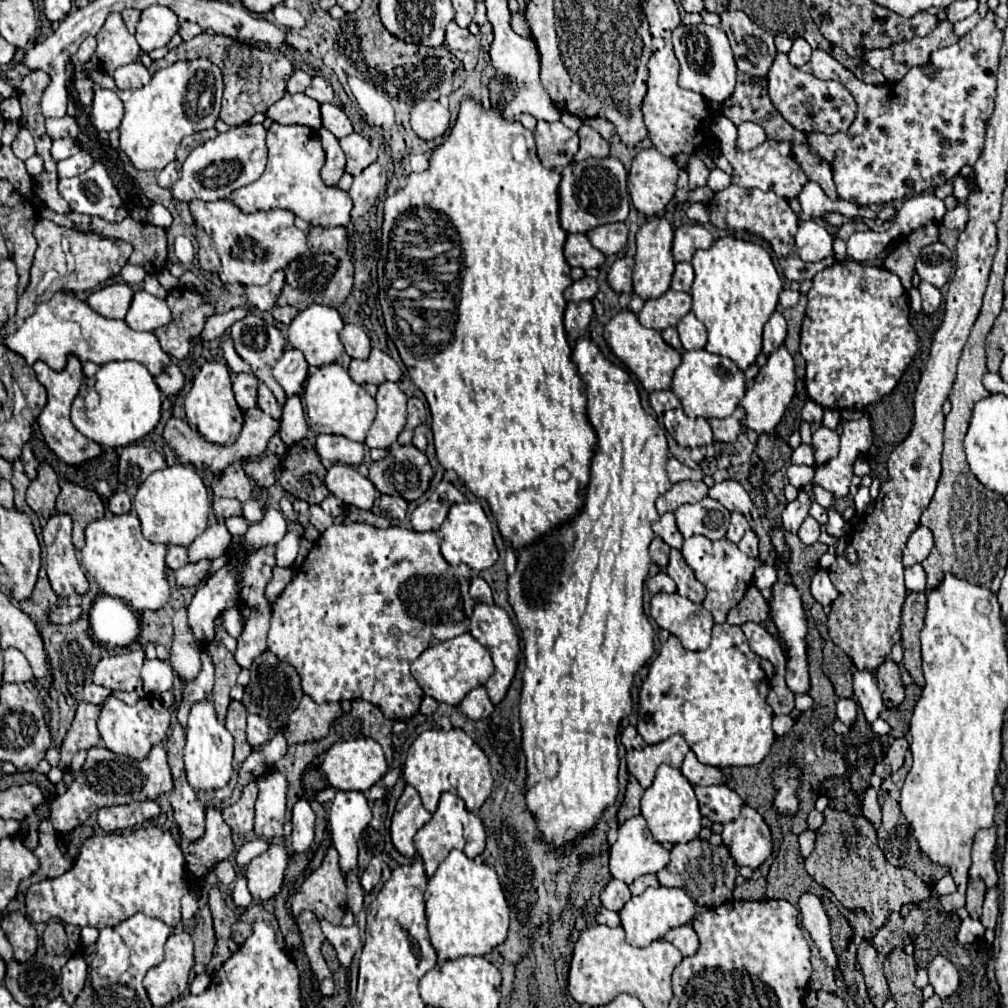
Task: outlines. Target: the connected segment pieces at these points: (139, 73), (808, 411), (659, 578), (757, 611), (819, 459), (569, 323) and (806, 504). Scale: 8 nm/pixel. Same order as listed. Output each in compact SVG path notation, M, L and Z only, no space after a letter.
M136 60L132 64L126 64L126 66L120 66L116 72L114 72L114 80L116 80L116 86L126 90L126 88L140 88L140 86L146 86L150 82L150 72L148 68Z
M808 400L806 406L804 406L804 410L802 410L802 420L810 422L810 424L820 422L822 420L822 406L816 404L816 402L812 402L812 400Z
M658 572L656 576L648 578L648 590L650 590L650 594L676 592L676 584L674 584L674 580L666 572Z
M752 584L748 590L746 590L746 596L744 600L730 610L730 616L728 616L728 624L744 624L744 622L756 622L756 624L762 624L766 618L768 618L768 612L770 612L770 606L766 602L766 598L760 594L760 590Z
M820 426L814 434L812 434L812 444L816 448L816 464L824 464L826 460L830 460L830 456L838 454L840 448L840 436L836 430Z
M588 300L568 302L566 314L564 314L564 326L566 326L568 340L578 340L588 330L592 318L594 318L592 302Z
M800 490L800 496L794 502L789 502L782 515L782 524L788 532L796 534L798 532L802 522L808 516L809 509L811 507L811 499L806 496L804 490Z

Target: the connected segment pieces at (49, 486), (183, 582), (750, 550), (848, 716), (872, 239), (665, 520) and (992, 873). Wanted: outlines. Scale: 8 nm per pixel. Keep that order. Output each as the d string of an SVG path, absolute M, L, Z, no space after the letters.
M40 464L36 480L32 480L28 486L28 494L26 494L28 506L36 514L50 518L56 512L54 502L56 502L58 494L60 494L60 488L58 488L56 472L52 470L50 464Z
M200 560L198 564L186 564L184 568L174 572L174 580L178 588L194 588L208 572L210 560Z
M748 530L742 540L738 542L738 548L744 552L744 554L750 554L750 556L758 556L758 536L754 530Z
M846 698L846 700L838 700L836 702L836 712L838 712L838 720L842 724L846 724L848 728L854 726L856 722L856 714L858 714L858 706L852 698Z
M878 230L854 232L846 242L848 244L846 254L856 262L872 262L890 242L892 238L888 232L878 232Z
M664 514L664 516L660 516L660 520L652 524L652 530L654 530L654 534L660 536L668 546L678 548L678 550L682 548L684 536L680 534L680 530L678 530L678 526L676 526L674 514Z
M996 826L984 828L976 834L972 846L972 866L970 878L982 878L986 888L998 884L998 874L994 868L994 846L996 846Z

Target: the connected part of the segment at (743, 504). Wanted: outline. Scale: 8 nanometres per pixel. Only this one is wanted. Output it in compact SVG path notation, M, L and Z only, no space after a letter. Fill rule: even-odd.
M724 480L724 482L716 482L710 492L710 498L718 500L724 508L728 508L730 512L738 510L738 512L746 512L750 514L752 510L752 500L748 496L748 492L736 482L736 480Z

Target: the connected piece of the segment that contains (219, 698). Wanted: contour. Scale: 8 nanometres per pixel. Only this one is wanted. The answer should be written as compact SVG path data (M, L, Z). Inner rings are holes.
M212 640L206 644L206 654L212 658L212 664L216 668L216 682L214 682L214 692L212 692L212 702L218 714L218 722L224 724L226 710L230 704L230 690L236 686L236 676L240 674L240 666L236 664L232 652L220 642Z

